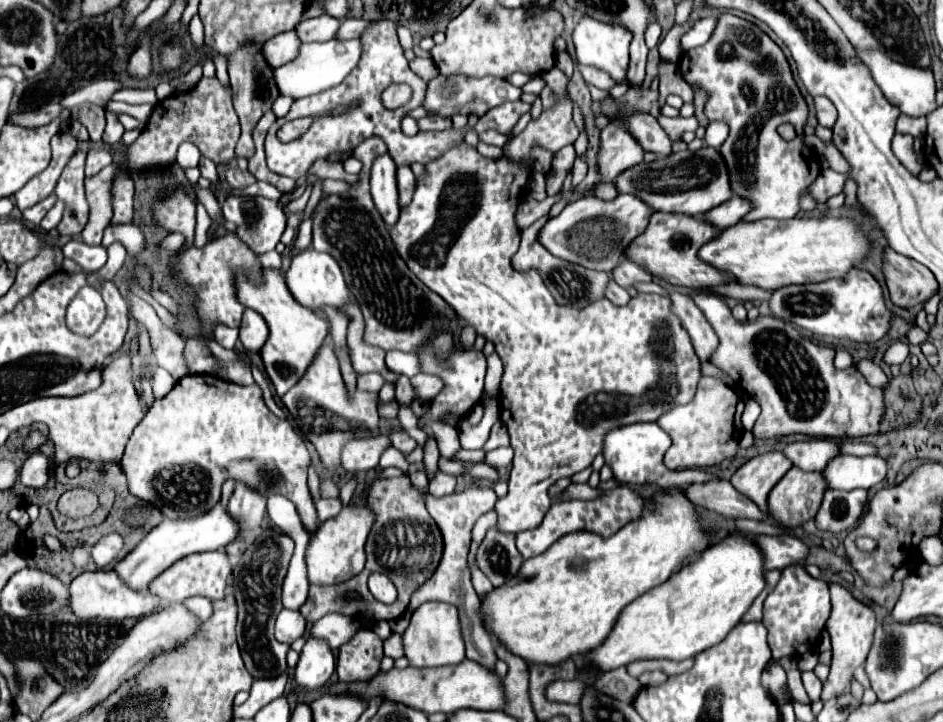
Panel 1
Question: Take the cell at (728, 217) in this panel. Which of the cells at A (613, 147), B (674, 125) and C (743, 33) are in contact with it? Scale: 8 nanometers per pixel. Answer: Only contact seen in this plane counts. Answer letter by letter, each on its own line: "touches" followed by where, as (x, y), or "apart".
A: apart
B: apart
C: touches (745, 199)

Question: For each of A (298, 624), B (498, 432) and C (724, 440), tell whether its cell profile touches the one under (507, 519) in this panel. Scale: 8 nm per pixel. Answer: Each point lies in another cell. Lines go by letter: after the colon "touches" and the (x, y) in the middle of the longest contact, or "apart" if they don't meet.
A: apart
B: touches (507, 432)
C: touches (681, 404)

